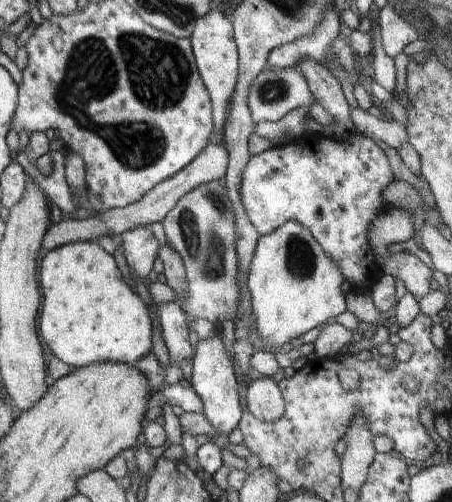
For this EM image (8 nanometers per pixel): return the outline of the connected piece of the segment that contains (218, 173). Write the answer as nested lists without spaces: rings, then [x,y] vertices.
[[[209,143],[205,149],[199,153],[195,160],[187,165],[184,169],[181,169],[179,173],[169,177],[166,181],[155,185],[145,196],[143,196],[137,203],[127,205],[123,208],[115,208],[106,210],[101,214],[97,214],[91,217],[83,217],[77,220],[63,219],[60,223],[52,223],[43,239],[41,247],[52,251],[57,247],[79,242],[79,241],[93,241],[97,242],[99,237],[103,235],[121,235],[129,229],[135,229],[135,227],[143,227],[143,225],[151,226],[157,222],[163,222],[165,217],[171,212],[171,209],[177,205],[177,201],[187,195],[189,191],[208,183],[211,181],[219,181],[225,176],[228,169],[229,153],[225,145],[218,146]]]

